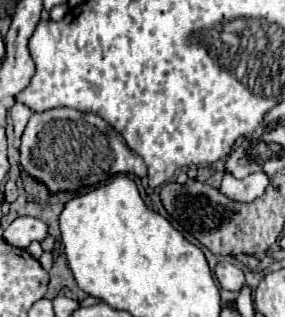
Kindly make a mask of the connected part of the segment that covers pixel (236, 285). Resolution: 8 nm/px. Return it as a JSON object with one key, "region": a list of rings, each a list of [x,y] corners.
{"region":[[[220,261],[214,269],[214,275],[220,283],[220,287],[224,289],[230,289],[230,291],[240,291],[244,287],[244,271],[234,265],[232,261]]]}

